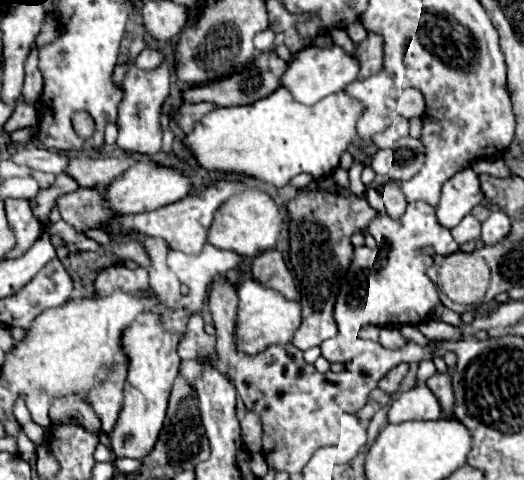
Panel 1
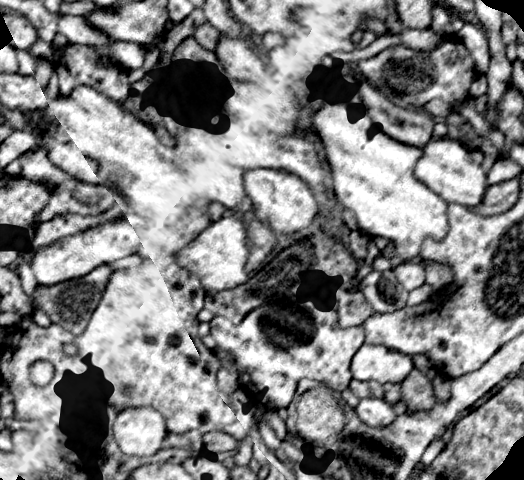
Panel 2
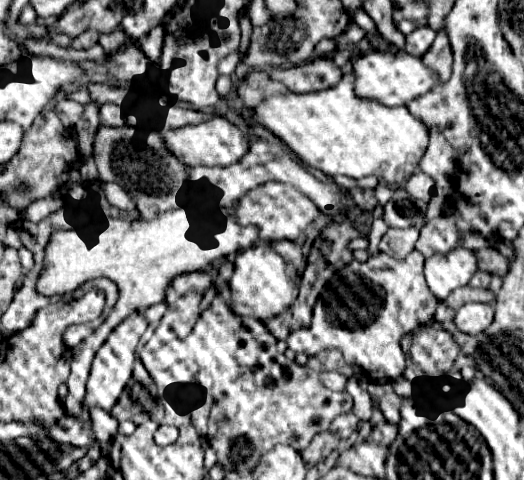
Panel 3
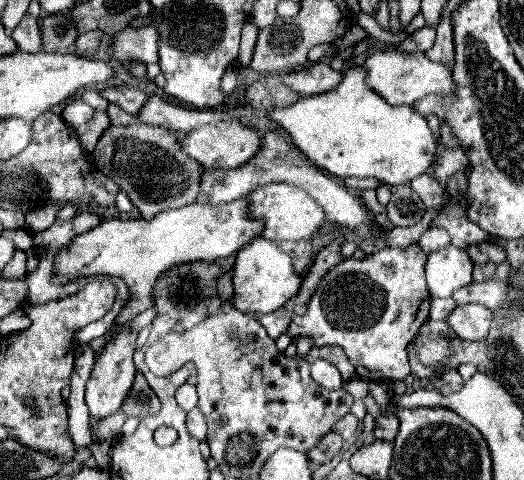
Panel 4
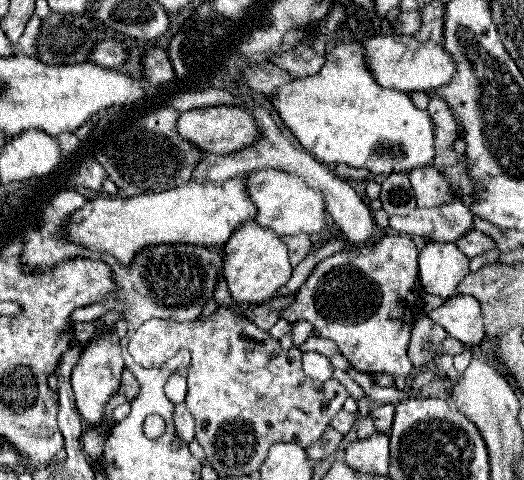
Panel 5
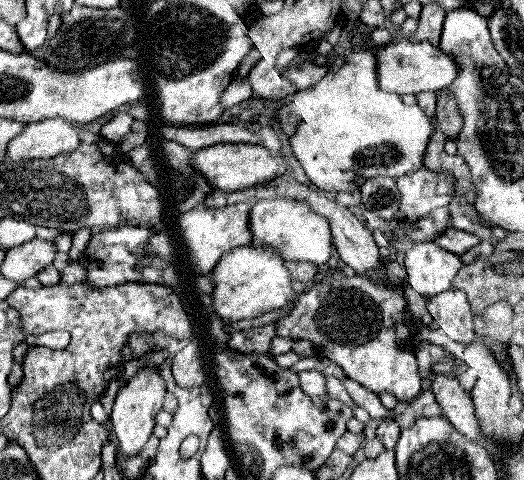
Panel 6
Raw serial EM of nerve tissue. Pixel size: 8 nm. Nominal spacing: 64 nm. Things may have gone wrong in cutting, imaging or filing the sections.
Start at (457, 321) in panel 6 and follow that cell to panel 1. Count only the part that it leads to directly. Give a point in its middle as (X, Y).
(494, 229)

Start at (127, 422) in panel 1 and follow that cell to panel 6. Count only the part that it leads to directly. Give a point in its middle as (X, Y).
(138, 403)

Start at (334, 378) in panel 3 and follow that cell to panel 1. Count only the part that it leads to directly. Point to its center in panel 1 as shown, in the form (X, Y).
(391, 338)

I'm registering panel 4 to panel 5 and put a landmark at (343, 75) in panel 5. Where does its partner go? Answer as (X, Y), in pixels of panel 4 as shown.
(359, 92)

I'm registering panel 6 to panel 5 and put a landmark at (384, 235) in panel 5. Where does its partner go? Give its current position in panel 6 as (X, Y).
(387, 258)

